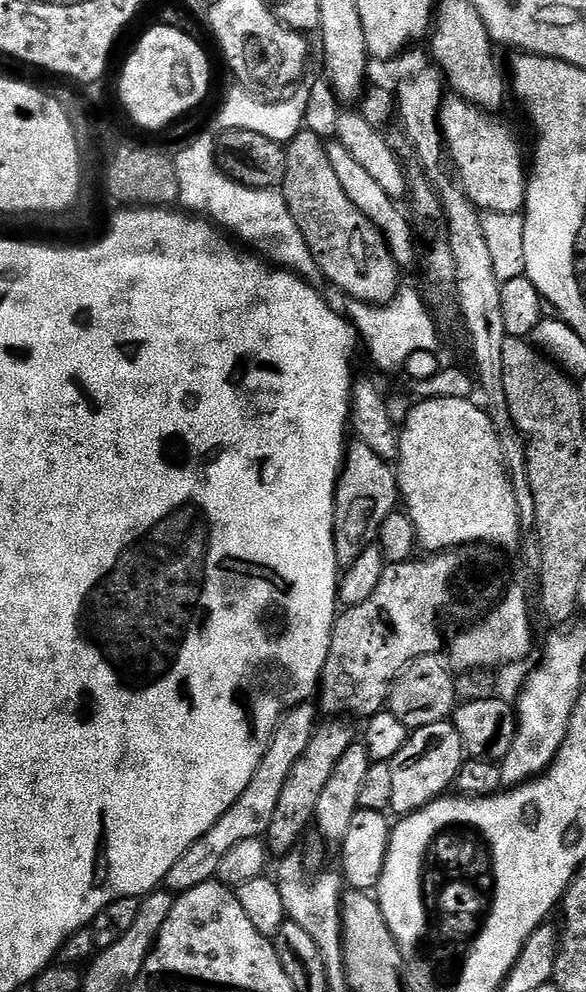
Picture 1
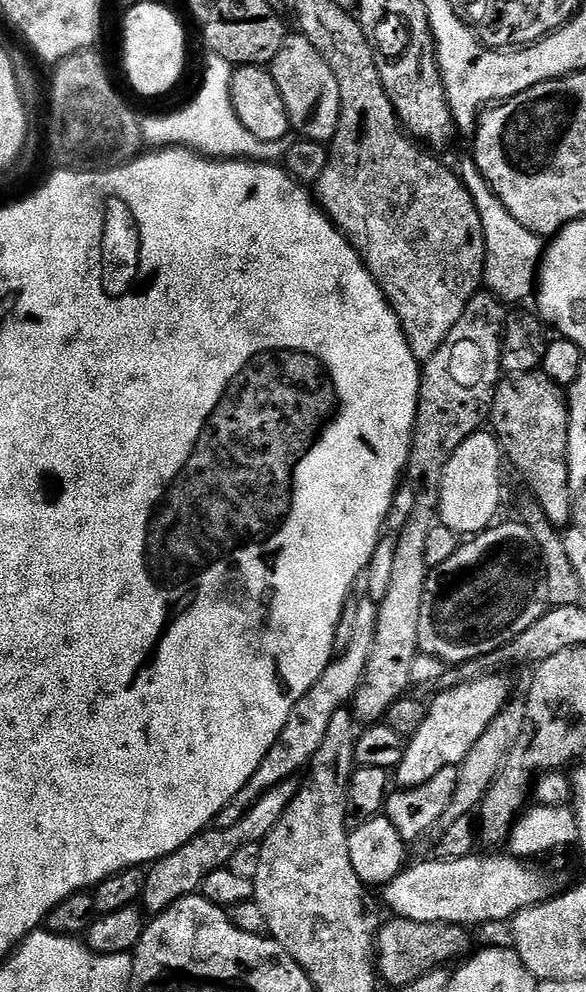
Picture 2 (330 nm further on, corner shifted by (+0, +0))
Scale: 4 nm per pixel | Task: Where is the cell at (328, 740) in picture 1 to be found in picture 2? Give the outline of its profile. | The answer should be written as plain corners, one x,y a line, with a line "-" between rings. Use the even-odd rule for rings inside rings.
481,290
476,293
476,297
472,299
466,306
464,316
454,326
454,330
450,330
450,334
446,334
446,342
442,342
442,346
438,346
438,350
429,360
423,361
422,371
420,374
420,401
418,402
418,410
416,411
416,432
412,435
412,456
408,460
408,467
406,469
406,476
409,481
418,489
416,493
416,502
414,504
414,514
410,518
410,522
406,524
403,530
396,536
396,545
398,546
397,553
394,554
394,567
392,570
390,587
386,589
386,598
378,601
376,609
378,610
378,622
374,630
374,646
370,650
370,658
366,662
366,670
362,682
358,686
356,695
350,701
350,709
355,719
361,725
371,726
379,724
385,719
390,710
390,706
394,706
394,702
398,702
405,694
413,687
412,679
410,678
410,669
412,669
416,653
420,651
420,643
418,642
418,622
422,618
422,594
426,594
426,582
428,581
428,573
430,571
428,563
426,562
426,541
430,535
430,530
438,522
440,515
440,487
442,486
442,474
446,470
446,462
450,462
450,458
454,454
454,450
458,450
458,446
462,446
462,442
466,442
466,438
470,438
475,432
481,431
489,423
492,407
494,406
494,394
496,387
499,386
502,379
502,369
500,366
500,359
502,358
502,342
504,341
504,323
508,321
509,313
506,309
505,301
501,300
499,296
492,295
487,290

